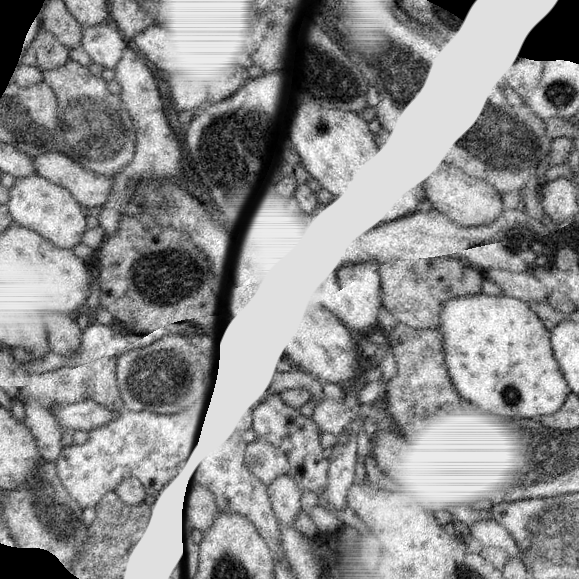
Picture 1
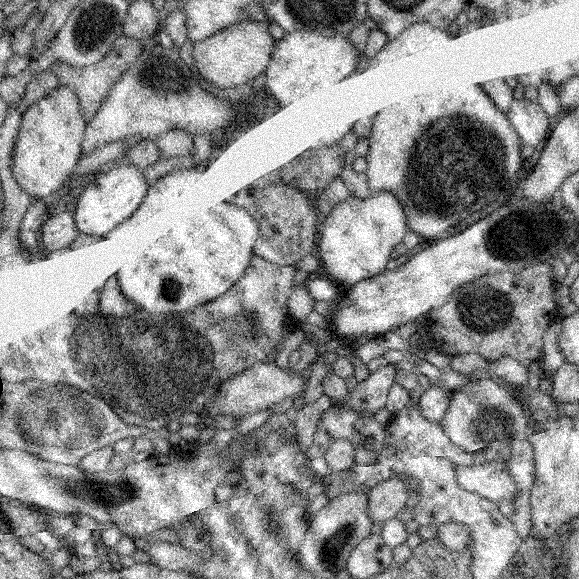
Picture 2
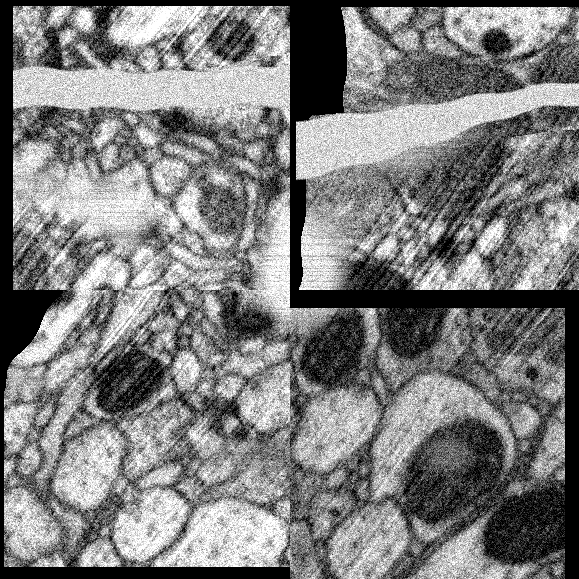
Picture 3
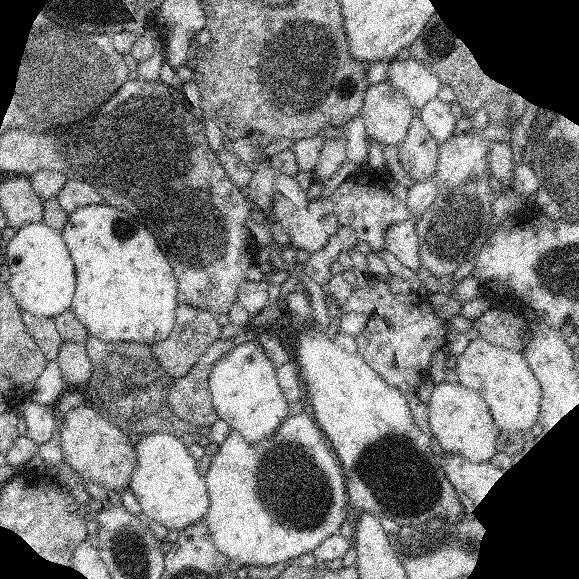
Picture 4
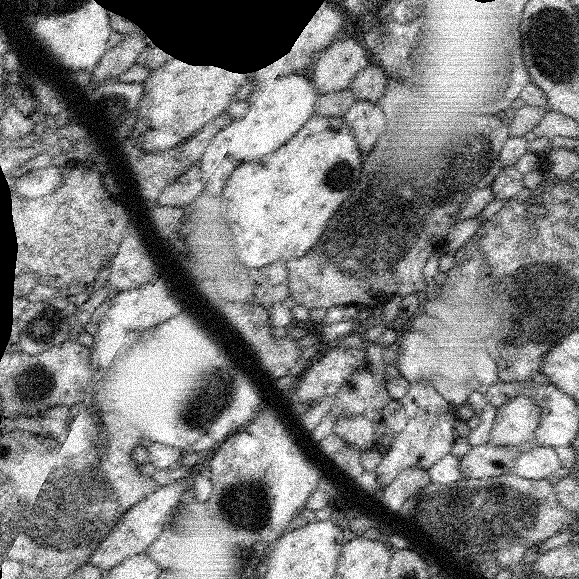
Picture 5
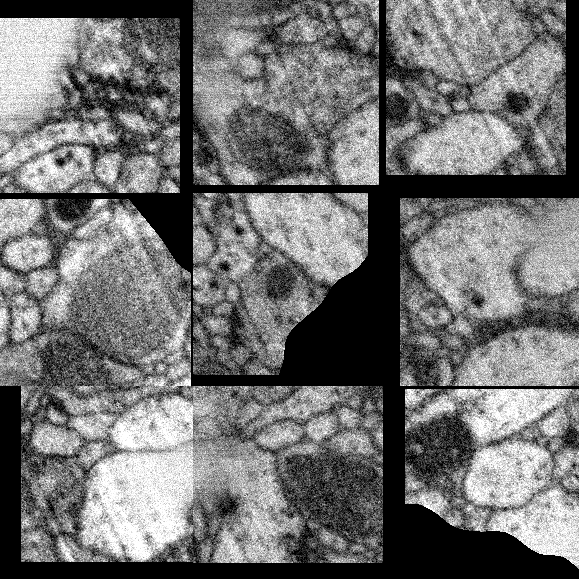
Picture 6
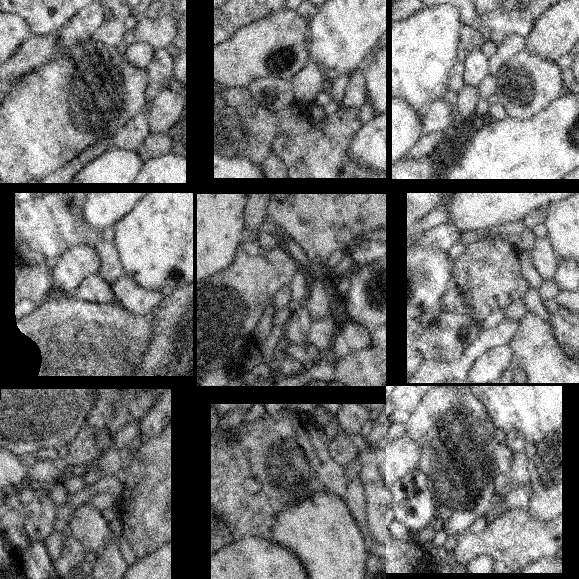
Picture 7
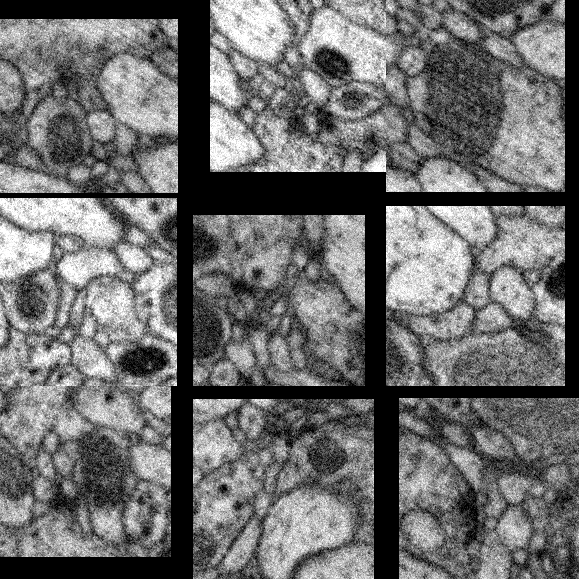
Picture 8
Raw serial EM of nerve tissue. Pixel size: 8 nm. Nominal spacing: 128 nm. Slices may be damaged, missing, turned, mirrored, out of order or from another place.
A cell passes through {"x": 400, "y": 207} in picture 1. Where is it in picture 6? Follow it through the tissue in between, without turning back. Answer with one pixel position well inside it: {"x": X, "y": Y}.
{"x": 472, "y": 145}

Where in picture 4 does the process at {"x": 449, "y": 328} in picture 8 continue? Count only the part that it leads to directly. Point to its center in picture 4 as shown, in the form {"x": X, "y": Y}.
{"x": 76, "y": 193}

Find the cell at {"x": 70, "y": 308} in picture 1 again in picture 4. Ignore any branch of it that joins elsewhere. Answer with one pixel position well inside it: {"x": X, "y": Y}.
{"x": 503, "y": 377}

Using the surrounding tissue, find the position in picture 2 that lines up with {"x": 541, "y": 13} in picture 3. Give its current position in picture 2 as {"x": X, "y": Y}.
{"x": 223, "y": 255}

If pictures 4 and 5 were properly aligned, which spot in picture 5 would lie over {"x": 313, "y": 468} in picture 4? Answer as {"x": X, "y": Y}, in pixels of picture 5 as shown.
{"x": 237, "y": 401}

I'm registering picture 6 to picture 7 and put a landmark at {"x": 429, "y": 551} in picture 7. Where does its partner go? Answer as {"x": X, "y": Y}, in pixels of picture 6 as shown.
{"x": 237, "y": 333}

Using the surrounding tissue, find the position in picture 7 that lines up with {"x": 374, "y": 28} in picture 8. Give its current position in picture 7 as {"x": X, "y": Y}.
{"x": 243, "y": 22}

